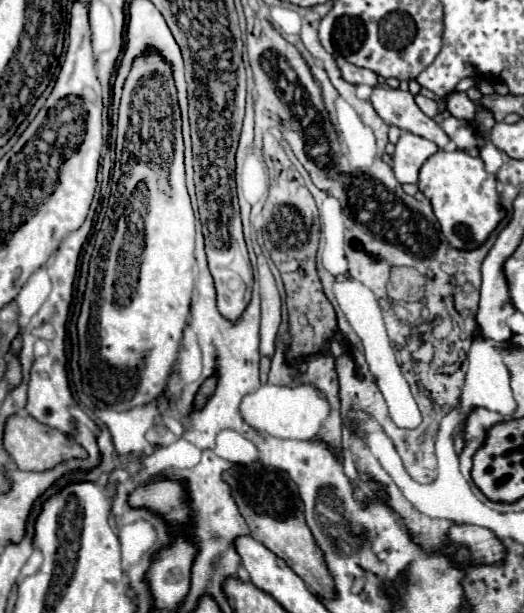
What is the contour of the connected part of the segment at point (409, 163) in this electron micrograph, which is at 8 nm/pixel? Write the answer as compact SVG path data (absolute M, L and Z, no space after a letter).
M402 131L392 157L392 169L400 183L418 183L418 171L422 163L438 151L436 143Z

